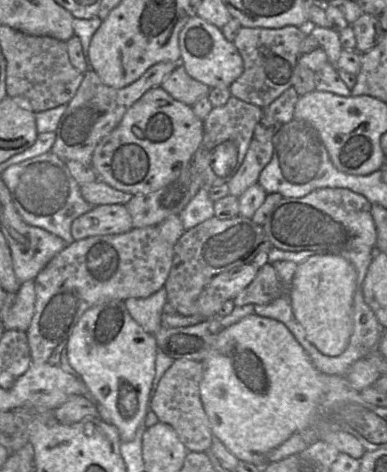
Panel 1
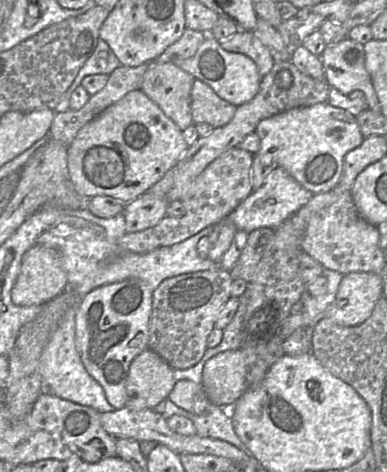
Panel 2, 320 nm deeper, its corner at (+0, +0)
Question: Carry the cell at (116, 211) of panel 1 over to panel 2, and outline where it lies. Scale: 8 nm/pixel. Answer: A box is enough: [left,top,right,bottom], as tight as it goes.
[125,192,168,233]

